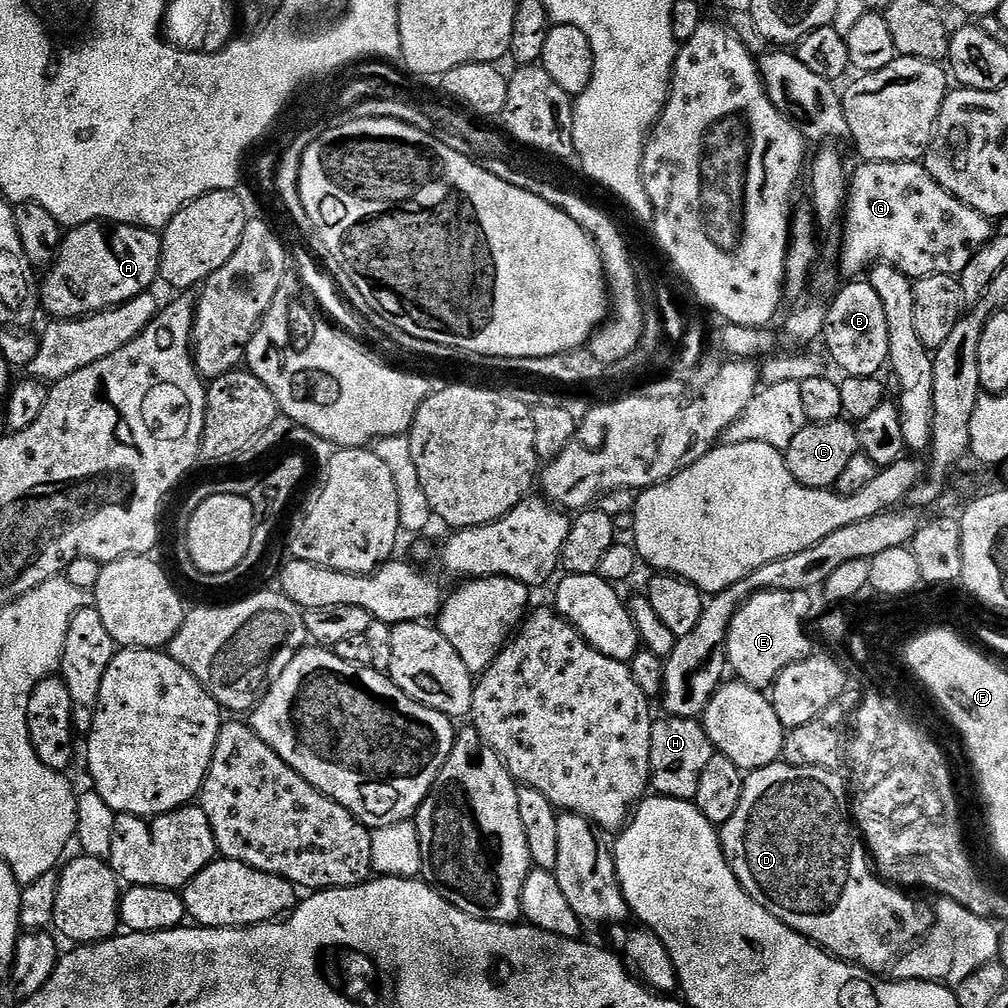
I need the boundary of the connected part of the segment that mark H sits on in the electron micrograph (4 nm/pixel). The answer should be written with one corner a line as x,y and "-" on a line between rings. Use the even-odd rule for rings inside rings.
667,714
653,719
650,730
650,788
657,796
675,800
695,801
698,794
698,781
702,770
714,755
714,745
706,734
699,719
678,718

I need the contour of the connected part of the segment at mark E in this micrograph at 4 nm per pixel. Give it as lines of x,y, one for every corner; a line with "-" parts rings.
759,592
736,611
724,649
728,652
728,668
736,671
741,685
771,689
786,666
794,666
794,662
813,655
813,637
804,633
804,619
812,612
812,598
806,592

